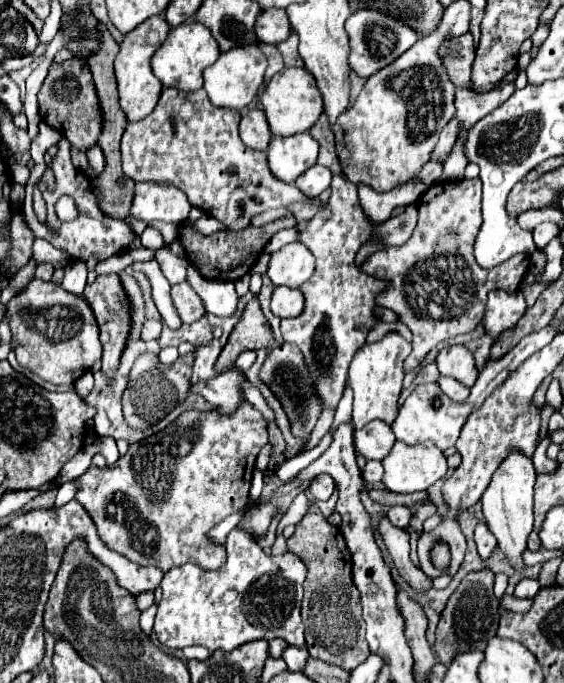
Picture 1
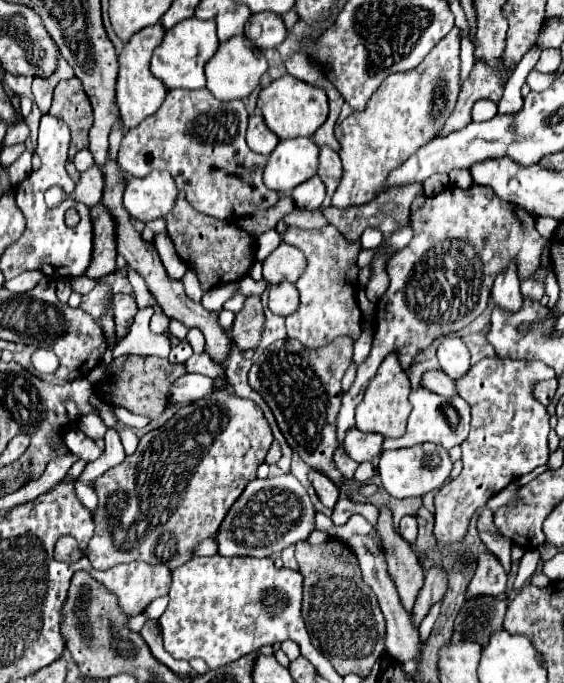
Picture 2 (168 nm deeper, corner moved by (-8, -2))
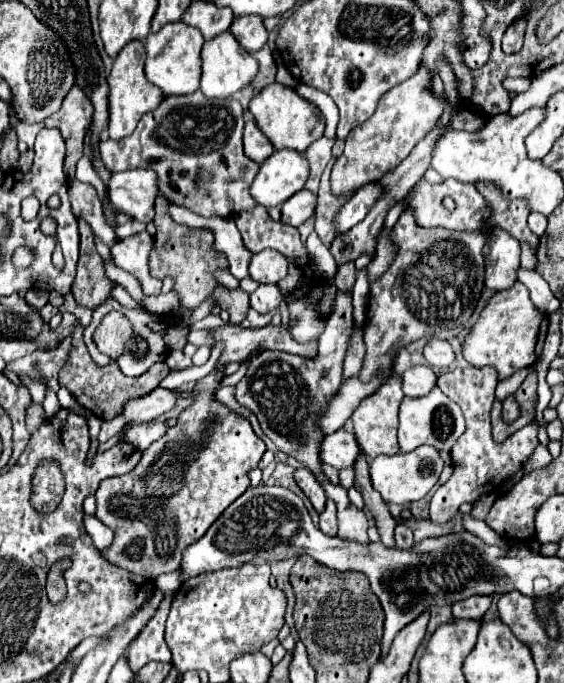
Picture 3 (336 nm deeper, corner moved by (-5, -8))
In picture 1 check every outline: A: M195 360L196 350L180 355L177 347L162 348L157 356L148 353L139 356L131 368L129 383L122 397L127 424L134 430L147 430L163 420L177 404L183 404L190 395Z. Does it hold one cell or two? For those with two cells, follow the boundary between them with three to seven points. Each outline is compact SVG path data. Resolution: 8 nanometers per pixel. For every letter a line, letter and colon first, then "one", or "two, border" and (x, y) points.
A: two, border (180, 355), (168, 365), (161, 363), (157, 356)

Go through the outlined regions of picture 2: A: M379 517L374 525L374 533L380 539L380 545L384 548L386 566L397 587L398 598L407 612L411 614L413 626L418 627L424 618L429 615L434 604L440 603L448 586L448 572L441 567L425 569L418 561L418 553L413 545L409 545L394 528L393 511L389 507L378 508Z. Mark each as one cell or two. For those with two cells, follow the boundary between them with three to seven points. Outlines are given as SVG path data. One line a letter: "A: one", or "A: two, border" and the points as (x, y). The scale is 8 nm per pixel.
A: two, border (425, 569), (422, 586), (416, 594), (410, 612)

